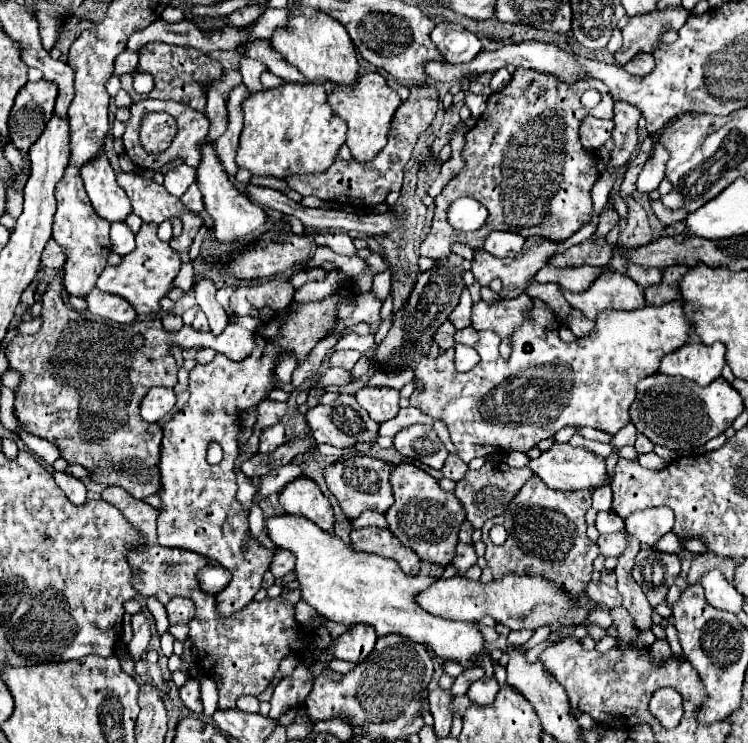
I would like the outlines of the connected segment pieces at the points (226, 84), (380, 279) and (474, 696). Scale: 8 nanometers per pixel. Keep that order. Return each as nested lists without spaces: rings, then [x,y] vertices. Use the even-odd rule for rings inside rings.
[[[230,70],[224,72],[218,82],[208,86],[206,116],[210,120],[210,140],[216,140],[222,132],[226,132],[226,96],[230,96],[230,88],[236,88],[238,84],[242,84],[240,72]]]
[[[384,270],[380,274],[374,276],[374,284],[372,284],[372,294],[376,300],[384,302],[386,296],[390,294],[390,278],[392,278],[392,272],[390,270]]]
[[[484,676],[484,678],[476,680],[476,682],[468,688],[466,696],[468,696],[474,704],[482,704],[482,706],[486,706],[486,704],[490,704],[490,702],[496,698],[498,690],[500,690],[500,686],[498,686],[496,678],[488,678],[488,676]]]

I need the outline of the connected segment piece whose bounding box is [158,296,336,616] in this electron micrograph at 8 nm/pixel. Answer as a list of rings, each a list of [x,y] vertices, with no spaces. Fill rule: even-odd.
[[[328,296],[320,302],[306,302],[296,304],[290,310],[286,318],[272,318],[266,322],[258,334],[256,334],[256,348],[254,352],[244,358],[242,362],[232,362],[230,358],[218,354],[210,364],[196,366],[190,372],[190,400],[186,406],[164,426],[164,438],[162,438],[162,456],[160,456],[160,474],[162,474],[162,510],[158,514],[158,542],[168,548],[186,548],[200,552],[209,559],[216,560],[224,568],[232,572],[232,582],[216,594],[216,610],[220,616],[232,616],[234,612],[242,610],[248,602],[252,602],[254,594],[260,590],[262,576],[266,568],[272,562],[272,550],[250,542],[248,540],[248,514],[242,510],[242,506],[236,500],[236,472],[234,472],[234,460],[238,456],[236,448],[236,436],[240,432],[240,420],[238,410],[244,410],[252,404],[258,404],[266,398],[266,394],[272,390],[272,376],[274,376],[274,362],[278,352],[294,352],[298,360],[304,360],[306,354],[314,348],[318,340],[324,338],[326,330],[334,326],[336,322],[336,298]],[[216,440],[222,450],[224,458],[220,464],[210,466],[206,462],[206,448],[208,442]],[[242,544],[248,544],[248,550],[242,550]]]

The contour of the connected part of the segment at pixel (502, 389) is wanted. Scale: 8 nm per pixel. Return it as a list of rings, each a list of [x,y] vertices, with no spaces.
[[[534,298],[534,310],[532,310],[532,322],[528,324],[522,324],[514,336],[512,336],[512,354],[508,358],[502,358],[500,352],[498,352],[498,344],[500,344],[500,338],[490,332],[490,330],[474,330],[470,326],[462,328],[456,332],[456,342],[458,344],[468,344],[472,348],[478,350],[480,354],[480,364],[474,366],[470,372],[458,372],[454,368],[454,348],[448,348],[444,354],[440,354],[436,360],[426,360],[422,358],[414,370],[414,382],[420,384],[420,390],[416,388],[414,394],[410,396],[410,404],[420,408],[424,414],[432,416],[434,420],[440,418],[446,422],[448,430],[450,430],[450,438],[458,450],[458,456],[468,464],[470,460],[474,458],[482,458],[482,456],[488,456],[488,454],[494,454],[494,452],[528,452],[530,448],[534,448],[540,440],[544,438],[552,438],[560,428],[564,426],[592,426],[592,428],[598,428],[598,430],[604,430],[604,432],[610,432],[610,434],[616,434],[622,426],[626,426],[630,422],[628,418],[628,410],[630,410],[630,404],[634,402],[634,396],[636,396],[636,384],[638,380],[658,372],[658,366],[660,366],[660,360],[662,356],[674,352],[676,348],[680,348],[682,344],[688,342],[688,336],[690,336],[690,330],[694,330],[694,326],[690,324],[690,318],[684,314],[684,308],[682,308],[682,302],[680,300],[672,300],[670,304],[662,304],[662,306],[644,306],[644,308],[638,308],[638,310],[604,310],[598,314],[598,320],[596,320],[596,330],[592,334],[588,334],[588,338],[580,338],[572,344],[564,344],[560,338],[558,338],[559,322],[554,318],[554,314],[546,308],[546,304],[542,304],[538,298]]]

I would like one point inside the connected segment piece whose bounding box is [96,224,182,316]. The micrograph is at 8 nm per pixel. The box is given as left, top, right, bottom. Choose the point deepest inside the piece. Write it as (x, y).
(145, 276)

